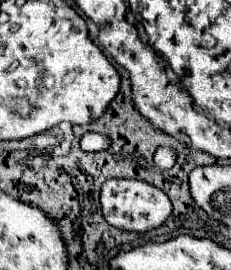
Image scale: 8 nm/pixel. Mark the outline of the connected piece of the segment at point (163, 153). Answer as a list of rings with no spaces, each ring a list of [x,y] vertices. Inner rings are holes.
[[[158,147],[154,153],[154,163],[160,169],[172,169],[176,163],[176,151],[172,147]]]

